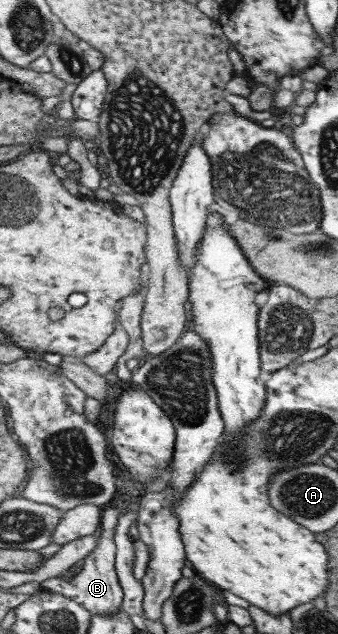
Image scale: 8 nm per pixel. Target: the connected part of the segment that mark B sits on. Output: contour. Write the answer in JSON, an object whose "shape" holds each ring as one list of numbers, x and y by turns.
{"shape":[[112,501,111,505,101,509,101,512,103,514,102,523,96,532,95,549,85,559,81,571,68,581,63,581,59,577,50,578,43,581,41,587,52,592,65,594,69,599,83,605,85,609,91,612,91,615,113,615,113,613,117,613,117,609,122,602,122,588,114,571,115,545,113,545,113,534,115,534,119,513]]}

